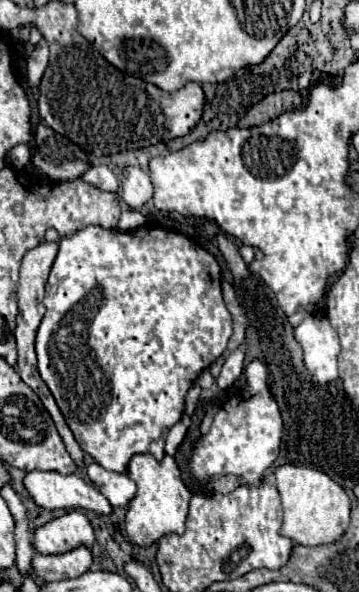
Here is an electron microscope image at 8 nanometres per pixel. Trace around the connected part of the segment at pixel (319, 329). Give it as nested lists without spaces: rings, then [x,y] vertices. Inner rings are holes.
[[[309,315],[294,334],[303,349],[303,361],[315,383],[331,383],[337,379],[339,337],[325,317]]]

